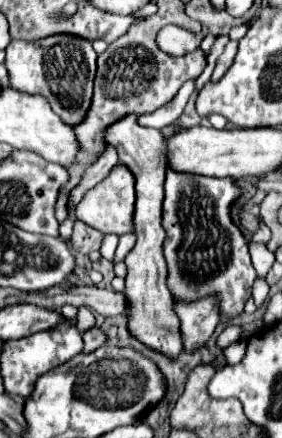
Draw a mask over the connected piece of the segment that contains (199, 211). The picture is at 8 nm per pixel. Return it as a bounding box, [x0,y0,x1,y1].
[162,168,256,322]

